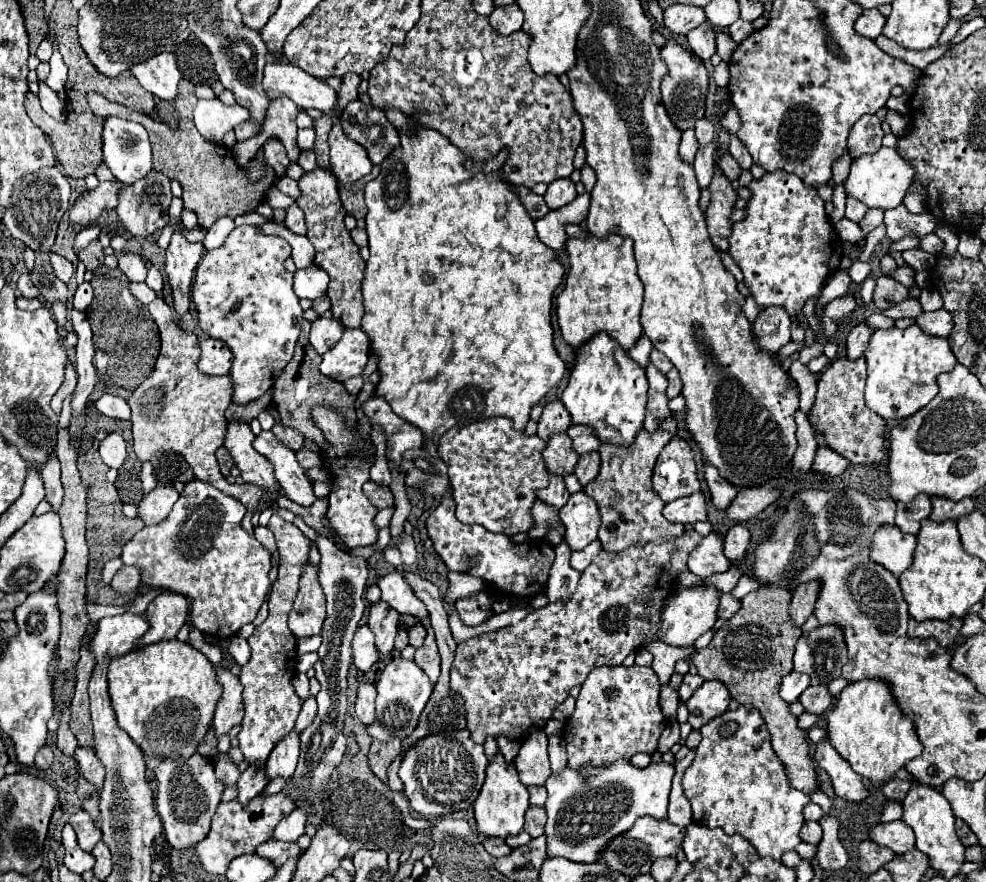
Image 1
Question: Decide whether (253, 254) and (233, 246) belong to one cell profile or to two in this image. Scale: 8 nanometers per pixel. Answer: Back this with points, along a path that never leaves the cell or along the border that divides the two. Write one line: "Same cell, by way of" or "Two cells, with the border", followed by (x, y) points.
Same cell, by way of (244, 250)

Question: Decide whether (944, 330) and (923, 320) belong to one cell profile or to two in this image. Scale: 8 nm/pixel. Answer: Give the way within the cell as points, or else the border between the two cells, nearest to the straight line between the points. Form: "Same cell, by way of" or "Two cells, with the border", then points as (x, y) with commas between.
Same cell, by way of (934, 327)

